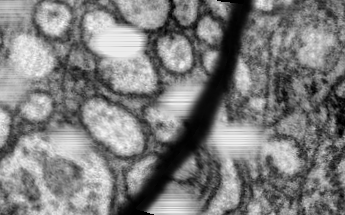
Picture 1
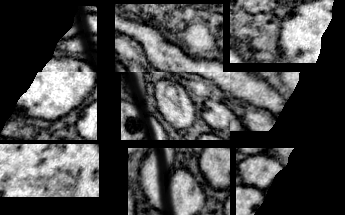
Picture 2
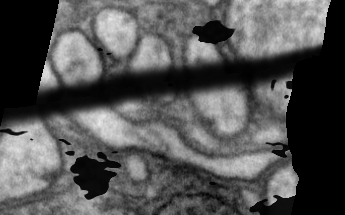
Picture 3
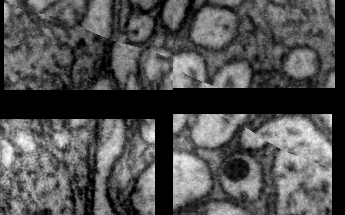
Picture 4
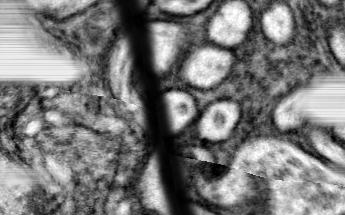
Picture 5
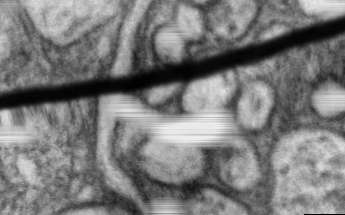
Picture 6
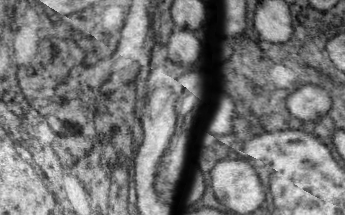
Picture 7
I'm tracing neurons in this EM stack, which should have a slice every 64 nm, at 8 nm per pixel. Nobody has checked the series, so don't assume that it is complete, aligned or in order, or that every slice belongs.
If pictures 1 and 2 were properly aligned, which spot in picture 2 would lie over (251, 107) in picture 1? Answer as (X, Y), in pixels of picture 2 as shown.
(180, 16)

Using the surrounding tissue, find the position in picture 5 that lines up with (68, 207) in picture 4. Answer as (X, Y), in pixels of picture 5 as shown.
(106, 177)

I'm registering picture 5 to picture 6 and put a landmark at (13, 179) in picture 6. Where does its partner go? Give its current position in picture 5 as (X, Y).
(50, 188)

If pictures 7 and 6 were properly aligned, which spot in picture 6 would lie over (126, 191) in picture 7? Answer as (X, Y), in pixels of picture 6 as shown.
(92, 162)

